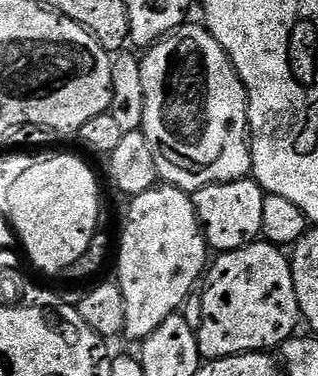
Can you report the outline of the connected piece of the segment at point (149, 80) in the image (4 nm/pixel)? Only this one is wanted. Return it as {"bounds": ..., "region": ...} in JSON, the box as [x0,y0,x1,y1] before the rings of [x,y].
{"bounds":[140,23,253,194],"region":[[[193,23],[182,24],[164,40],[144,49],[140,57],[143,74],[143,122],[140,131],[144,132],[151,145],[151,154],[155,154],[158,177],[190,194],[203,186],[246,179],[253,171],[247,90],[225,48],[219,46],[208,28]]]}

